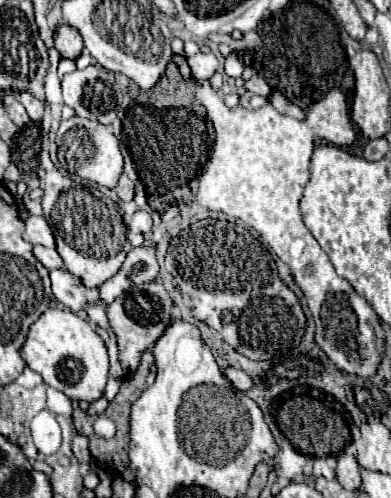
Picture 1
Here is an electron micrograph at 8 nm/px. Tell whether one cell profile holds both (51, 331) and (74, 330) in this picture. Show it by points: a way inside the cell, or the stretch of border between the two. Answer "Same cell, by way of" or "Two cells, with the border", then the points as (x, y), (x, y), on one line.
Same cell, by way of (63, 325)

